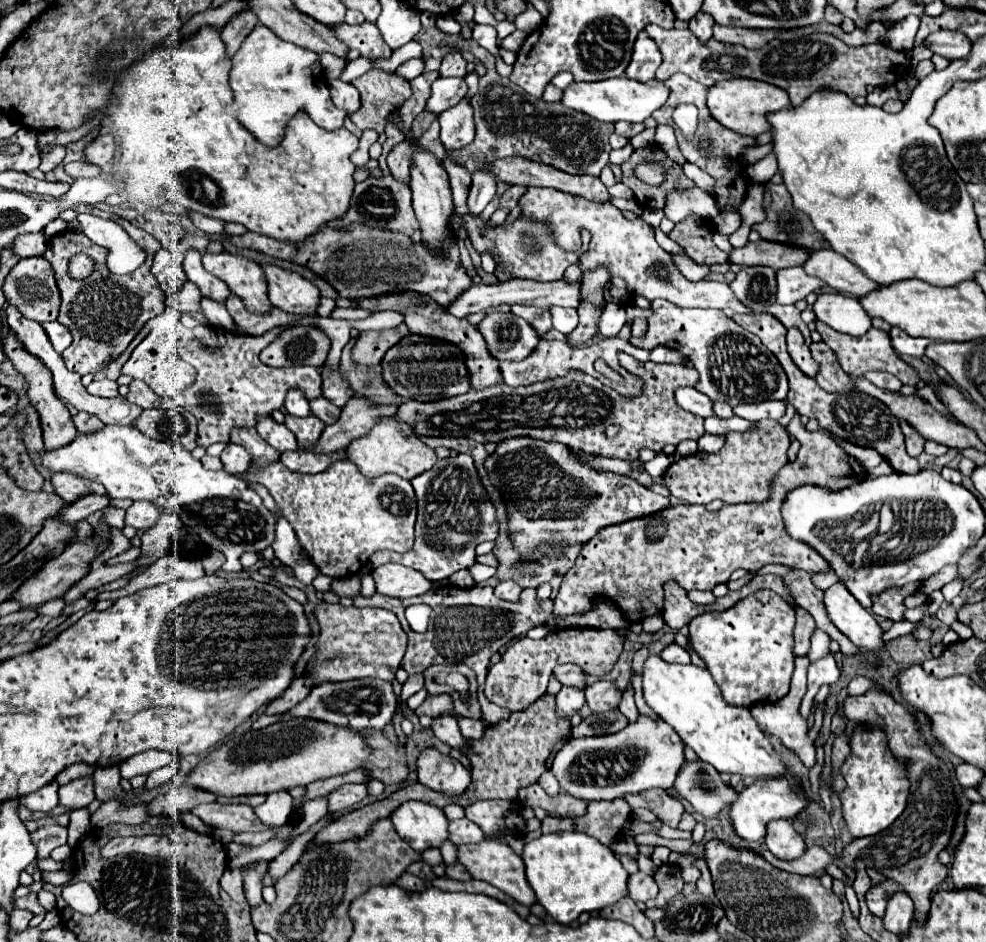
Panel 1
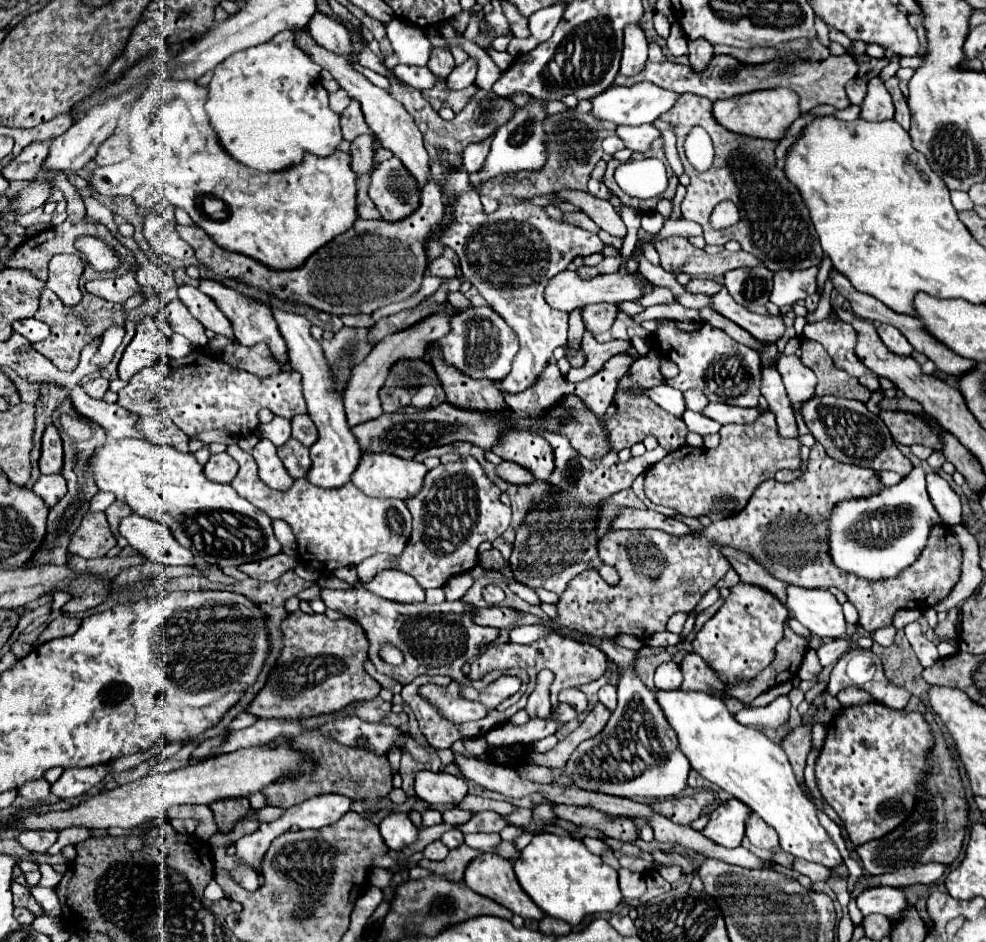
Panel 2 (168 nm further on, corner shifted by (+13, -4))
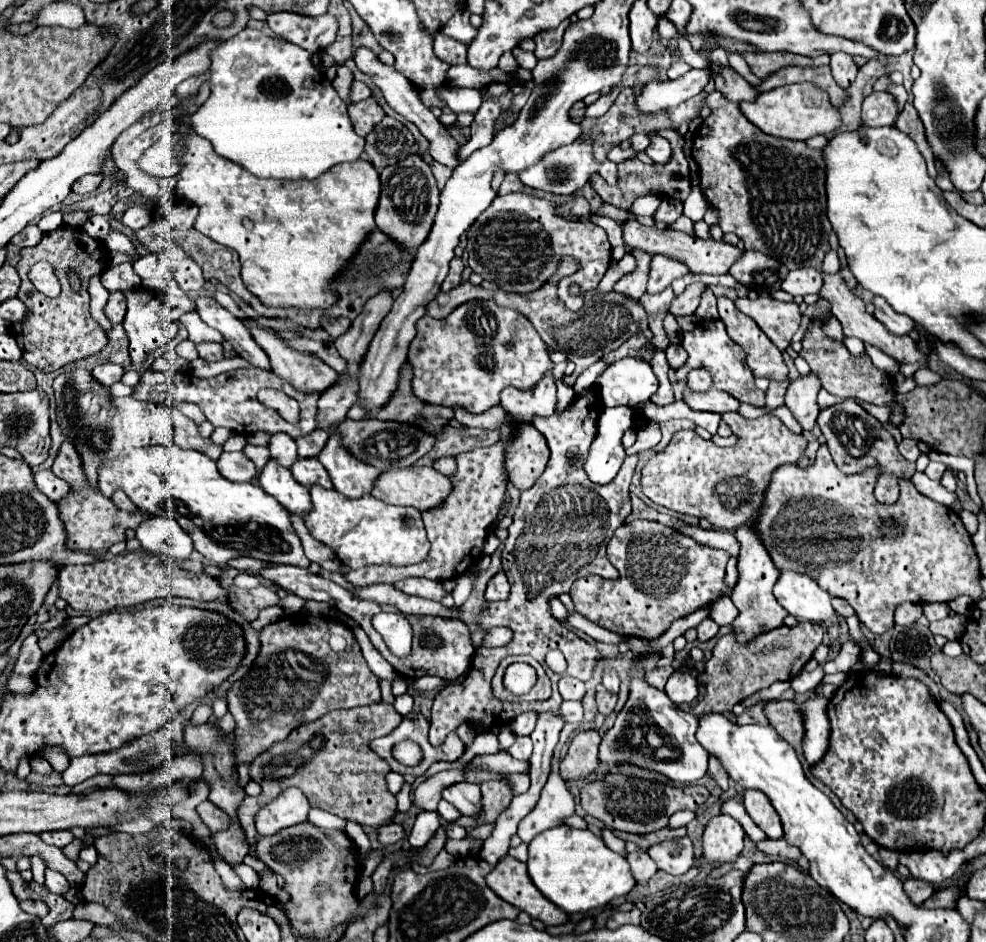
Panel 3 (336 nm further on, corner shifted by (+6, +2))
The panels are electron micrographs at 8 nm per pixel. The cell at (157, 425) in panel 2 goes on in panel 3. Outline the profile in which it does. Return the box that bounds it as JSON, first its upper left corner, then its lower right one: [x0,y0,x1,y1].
[170,409,222,461]

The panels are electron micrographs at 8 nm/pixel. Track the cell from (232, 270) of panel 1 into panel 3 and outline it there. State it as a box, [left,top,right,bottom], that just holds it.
[250,327,338,393]

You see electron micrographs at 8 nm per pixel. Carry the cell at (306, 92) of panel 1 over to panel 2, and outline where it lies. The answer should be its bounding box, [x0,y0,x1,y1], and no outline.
[205,31,343,173]

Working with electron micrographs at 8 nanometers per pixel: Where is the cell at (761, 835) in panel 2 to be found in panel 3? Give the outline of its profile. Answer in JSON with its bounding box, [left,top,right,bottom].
[744,789,782,839]

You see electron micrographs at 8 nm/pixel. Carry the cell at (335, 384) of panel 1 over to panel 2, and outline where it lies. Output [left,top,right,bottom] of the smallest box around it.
[273,307,361,487]

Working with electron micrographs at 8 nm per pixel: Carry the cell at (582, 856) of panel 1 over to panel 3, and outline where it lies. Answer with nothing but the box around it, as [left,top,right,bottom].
[528,825,636,913]

